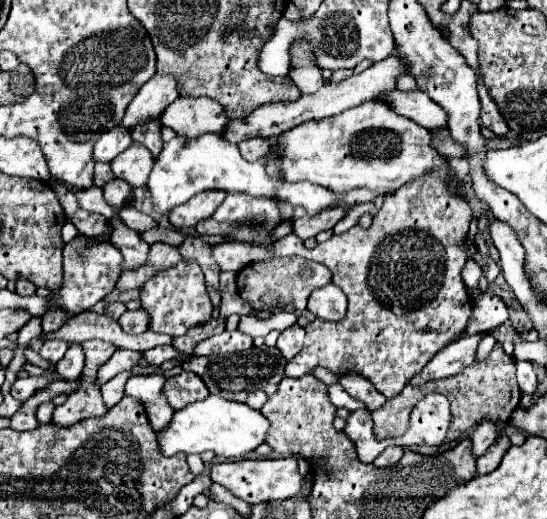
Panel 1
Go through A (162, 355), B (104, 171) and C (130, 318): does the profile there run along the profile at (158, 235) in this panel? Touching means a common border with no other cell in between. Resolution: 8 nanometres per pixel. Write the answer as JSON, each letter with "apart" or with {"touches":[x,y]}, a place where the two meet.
{"A":"apart","B":"apart","C":"apart"}

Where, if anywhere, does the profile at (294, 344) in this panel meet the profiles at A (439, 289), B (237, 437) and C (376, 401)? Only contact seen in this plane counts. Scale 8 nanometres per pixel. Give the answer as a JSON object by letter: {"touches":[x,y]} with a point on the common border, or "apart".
{"A":{"touches":[300,347]},"B":"apart","C":"apart"}

